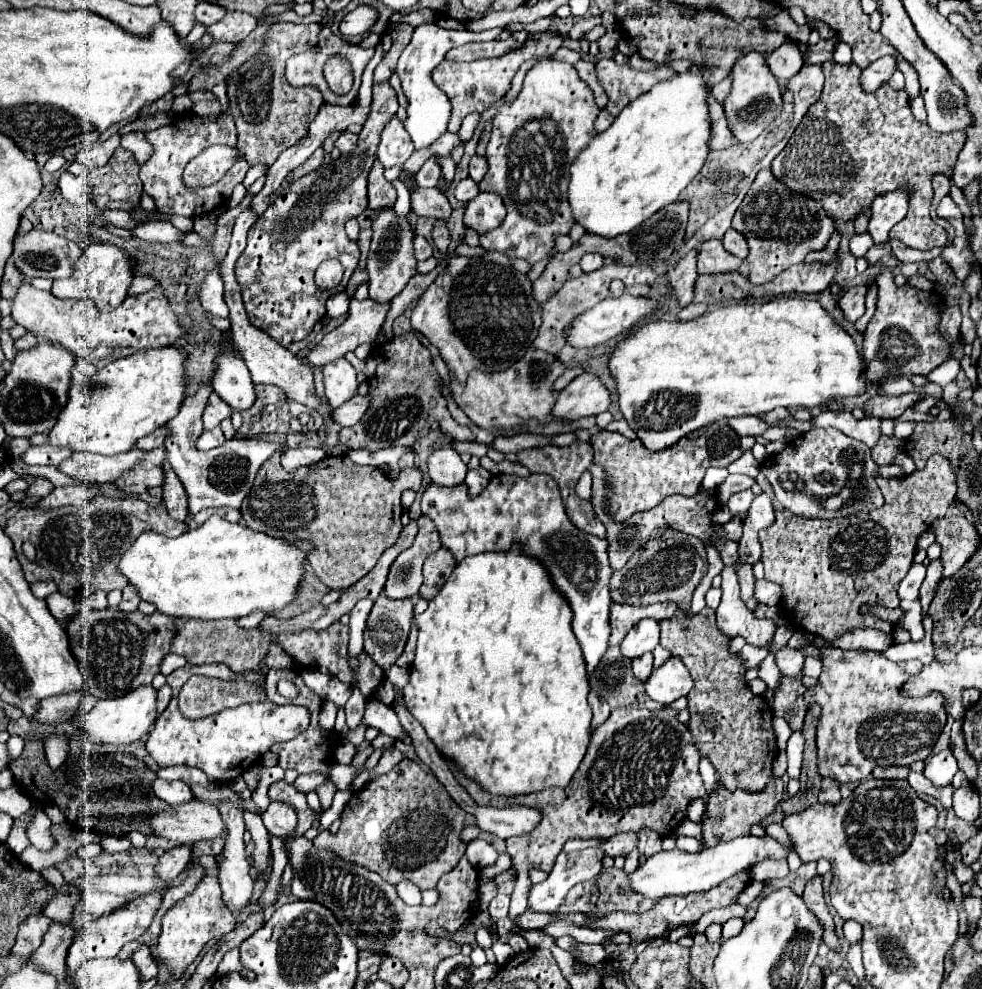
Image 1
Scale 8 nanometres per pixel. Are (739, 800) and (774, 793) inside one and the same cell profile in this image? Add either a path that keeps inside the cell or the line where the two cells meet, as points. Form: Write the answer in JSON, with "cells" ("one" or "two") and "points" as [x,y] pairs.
{"cells":"one","points":[[757,798]]}

